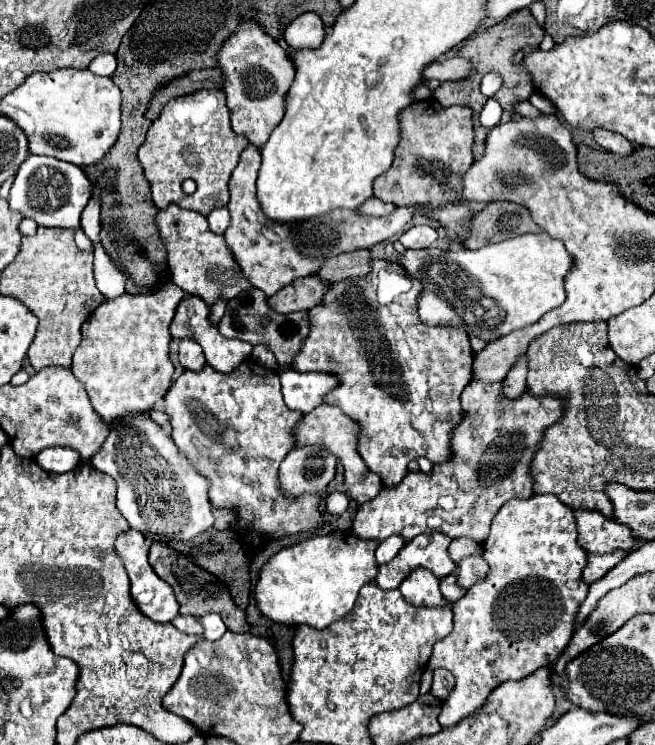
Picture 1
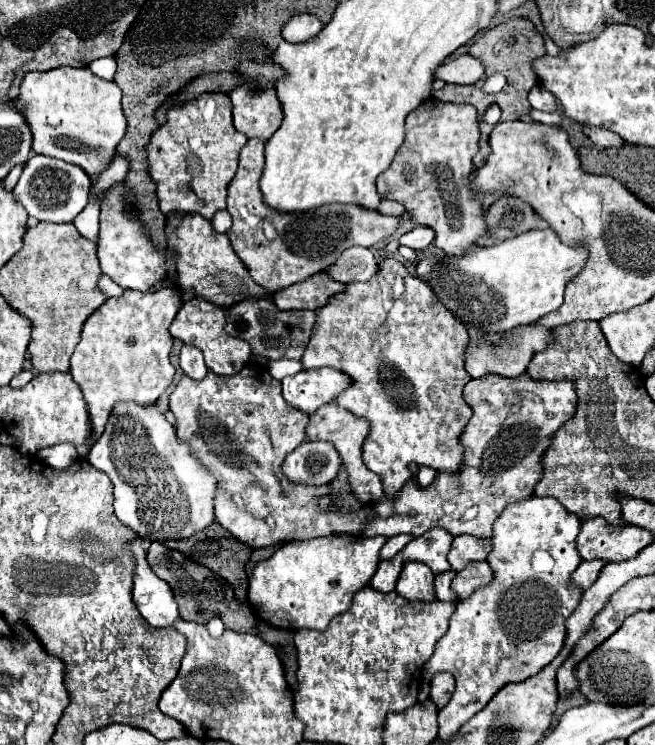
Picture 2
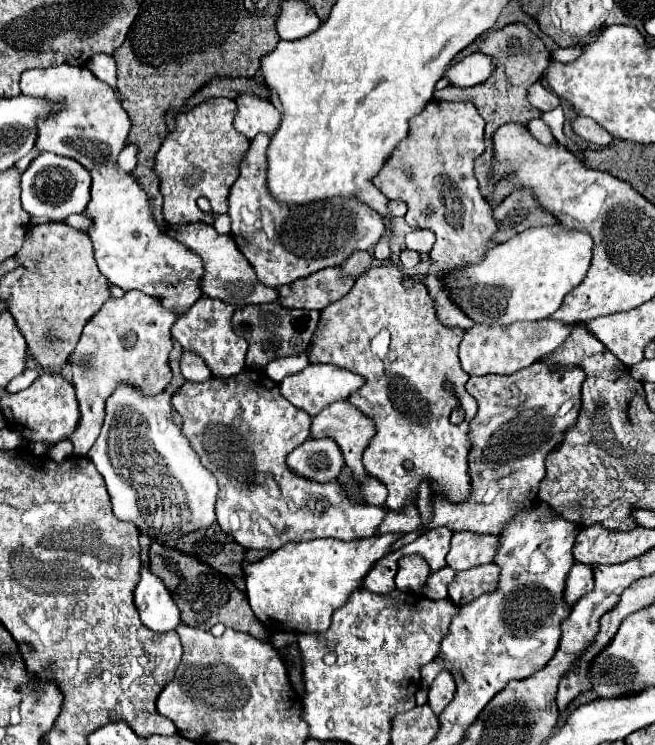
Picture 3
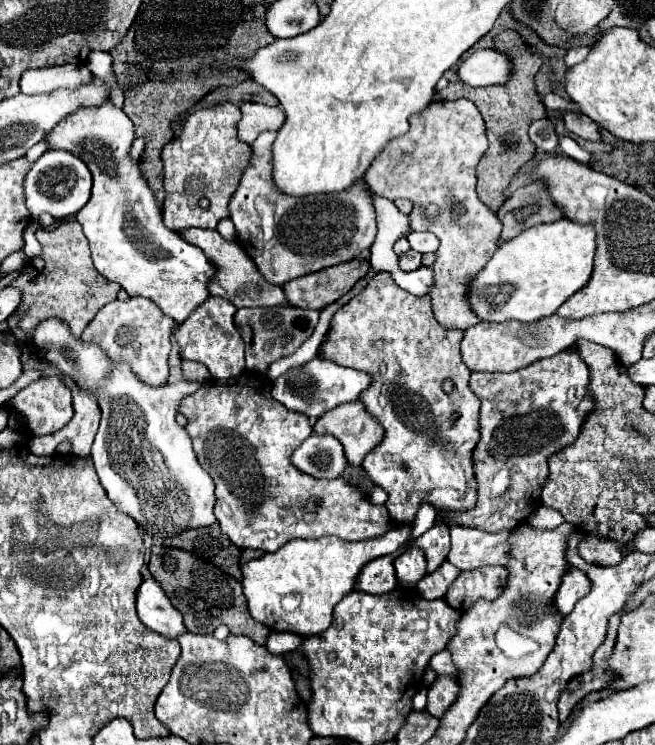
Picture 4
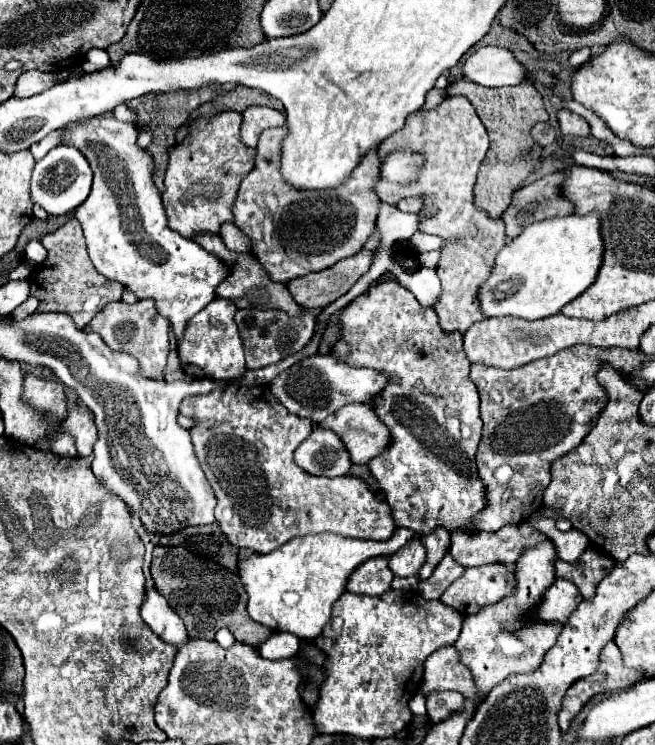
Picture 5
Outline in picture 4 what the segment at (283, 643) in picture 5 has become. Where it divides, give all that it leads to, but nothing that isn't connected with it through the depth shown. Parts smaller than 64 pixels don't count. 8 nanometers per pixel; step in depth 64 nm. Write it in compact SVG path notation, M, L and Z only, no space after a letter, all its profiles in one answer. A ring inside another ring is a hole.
M272 632L268 642L266 642L266 648L272 650L274 654L286 654L286 652L292 652L300 646L302 638L292 634L292 632Z

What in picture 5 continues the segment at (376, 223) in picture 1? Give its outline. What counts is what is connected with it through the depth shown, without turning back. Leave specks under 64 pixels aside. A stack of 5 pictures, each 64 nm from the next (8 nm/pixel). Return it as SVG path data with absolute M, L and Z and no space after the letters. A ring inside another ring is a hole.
M272 128L260 134L254 170L242 180L232 214L234 224L250 240L250 252L258 258L270 280L286 284L292 278L320 272L342 258L358 254L374 232L380 198L374 192L378 172L376 150L366 154L348 182L338 188L294 190L278 172L284 134L286 128Z

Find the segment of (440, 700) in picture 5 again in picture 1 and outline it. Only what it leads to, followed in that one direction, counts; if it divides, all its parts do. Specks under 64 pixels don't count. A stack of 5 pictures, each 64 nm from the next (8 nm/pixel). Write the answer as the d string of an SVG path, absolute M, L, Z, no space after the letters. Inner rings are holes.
M436 668L434 670L434 682L432 682L432 690L430 692L436 698L446 700L448 694L452 692L452 688L454 688L454 676L448 670L444 670L444 668Z

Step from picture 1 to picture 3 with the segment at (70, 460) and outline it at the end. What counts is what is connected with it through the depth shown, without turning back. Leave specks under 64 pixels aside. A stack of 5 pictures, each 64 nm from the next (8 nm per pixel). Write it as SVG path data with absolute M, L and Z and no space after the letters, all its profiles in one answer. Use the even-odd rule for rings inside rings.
M68 440L58 442L58 444L54 444L54 446L48 450L48 458L50 458L52 462L56 462L56 464L62 464L62 462L68 460L70 456L74 456L74 452L72 452L72 444L68 444Z

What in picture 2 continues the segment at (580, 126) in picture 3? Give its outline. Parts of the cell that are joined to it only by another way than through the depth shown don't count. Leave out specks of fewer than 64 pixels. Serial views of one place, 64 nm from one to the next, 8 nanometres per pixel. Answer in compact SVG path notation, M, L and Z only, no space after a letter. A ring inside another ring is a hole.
M582 126L584 134L598 146L598 148L622 148L626 142L610 130L596 128L596 126Z

